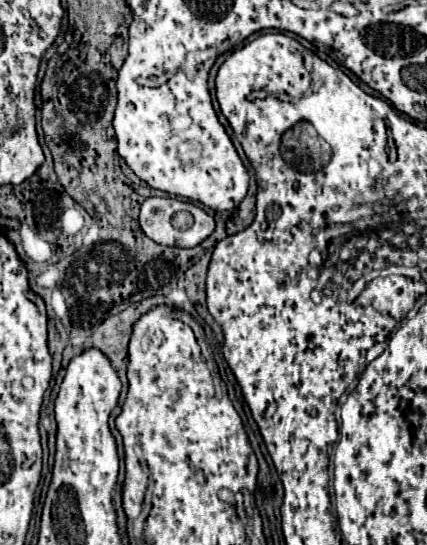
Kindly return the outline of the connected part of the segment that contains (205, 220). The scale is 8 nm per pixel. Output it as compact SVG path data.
M146 198L140 210L140 226L158 244L194 248L214 232L214 218L200 206L178 198Z

